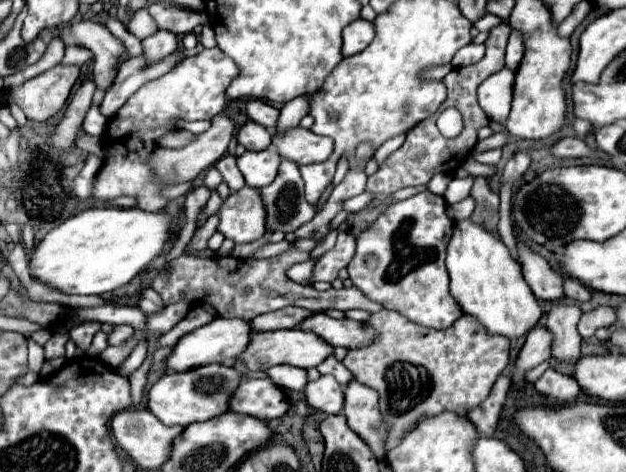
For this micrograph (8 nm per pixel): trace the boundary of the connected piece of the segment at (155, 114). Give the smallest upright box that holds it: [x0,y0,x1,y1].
[93,48,239,212]

